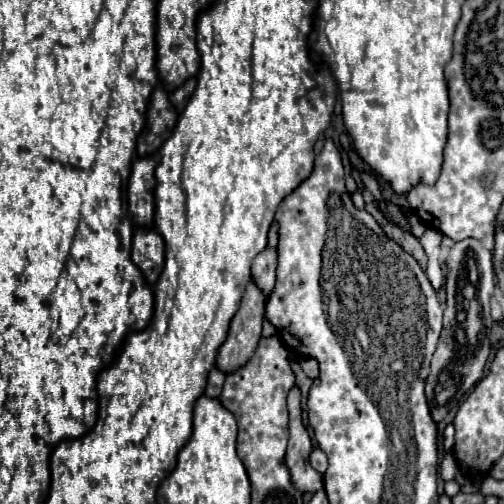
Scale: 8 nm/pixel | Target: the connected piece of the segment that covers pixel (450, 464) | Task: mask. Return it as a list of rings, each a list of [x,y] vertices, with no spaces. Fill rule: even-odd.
[[[446,453],[444,461],[442,461],[442,465],[440,465],[440,475],[442,475],[442,479],[444,479],[444,481],[454,479],[456,469],[458,469],[458,461],[456,461],[456,457],[454,457],[452,453],[450,453],[450,455]]]

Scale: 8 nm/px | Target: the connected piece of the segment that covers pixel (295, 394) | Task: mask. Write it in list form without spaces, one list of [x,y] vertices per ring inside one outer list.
[[[292,389],[288,393],[288,449],[286,449],[286,465],[292,477],[292,485],[300,493],[316,493],[324,487],[322,475],[314,471],[308,463],[308,455],[312,451],[310,437],[302,423],[302,407],[300,407],[300,389]]]

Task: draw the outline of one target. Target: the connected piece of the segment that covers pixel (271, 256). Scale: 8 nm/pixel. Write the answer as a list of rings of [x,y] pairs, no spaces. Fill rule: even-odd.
[[[264,249],[252,261],[252,279],[256,287],[264,293],[266,301],[274,289],[274,277],[276,277],[276,249]]]

